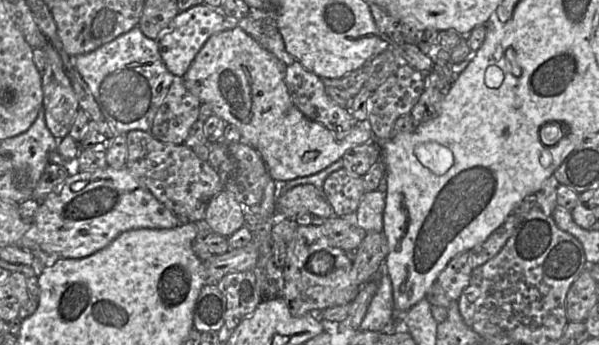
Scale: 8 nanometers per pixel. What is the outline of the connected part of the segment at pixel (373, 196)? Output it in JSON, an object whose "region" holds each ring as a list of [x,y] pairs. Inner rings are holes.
{"region":[[[366,191],[355,211],[357,225],[366,232],[382,232],[385,203],[384,192]]]}

